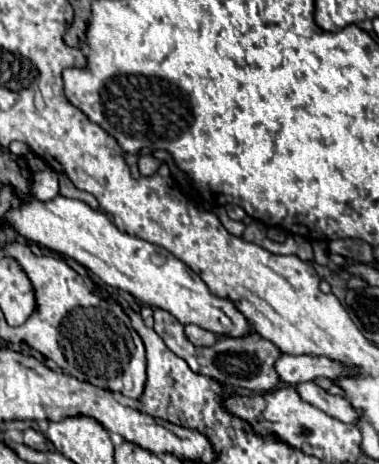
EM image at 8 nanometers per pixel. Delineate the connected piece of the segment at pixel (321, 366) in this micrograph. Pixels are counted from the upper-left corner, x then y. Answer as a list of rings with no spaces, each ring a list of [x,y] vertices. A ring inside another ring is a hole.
[[[280,355],[274,363],[274,369],[280,377],[280,383],[288,383],[288,385],[296,385],[296,383],[302,383],[302,381],[312,381],[316,377],[338,379],[338,377],[348,373],[336,361],[330,361],[326,357],[310,357],[310,355],[302,355],[302,357]]]

